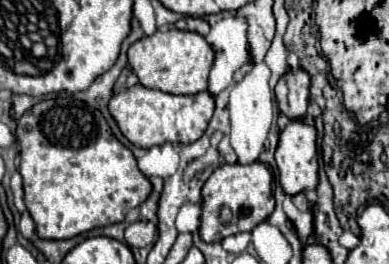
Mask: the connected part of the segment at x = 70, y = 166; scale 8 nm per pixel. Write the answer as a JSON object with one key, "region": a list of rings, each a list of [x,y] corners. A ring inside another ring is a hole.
{"region":[[[52,98],[38,102],[18,120],[16,136],[22,156],[18,172],[24,178],[24,202],[36,222],[36,232],[40,238],[66,240],[92,228],[122,222],[124,216],[132,208],[138,208],[152,192],[152,184],[144,178],[144,174],[140,174],[130,148],[126,148],[112,134],[100,110],[80,100]]]}

